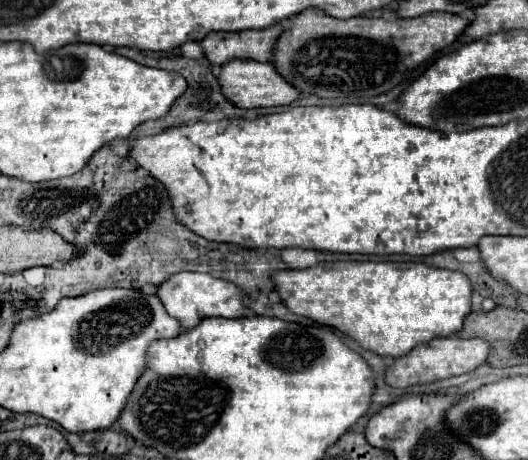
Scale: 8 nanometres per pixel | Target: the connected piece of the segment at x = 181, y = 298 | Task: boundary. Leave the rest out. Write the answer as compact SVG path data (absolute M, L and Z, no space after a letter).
M189 271L175 273L157 287L157 297L161 297L161 303L165 305L167 313L171 317L177 317L177 321L181 321L183 329L193 329L195 325L199 325L199 321L207 317L231 317L231 319L241 317L241 311L245 307L243 303L245 295L237 285L209 277L207 273L189 273Z

